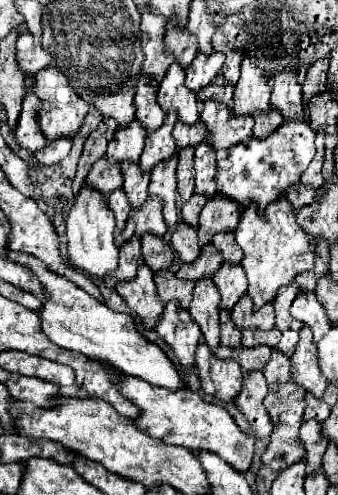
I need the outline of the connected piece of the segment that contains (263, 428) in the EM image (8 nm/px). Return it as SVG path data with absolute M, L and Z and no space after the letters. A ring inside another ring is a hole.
M252 371L244 375L242 391L236 399L236 407L242 411L242 415L252 427L254 437L258 439L268 437L272 431L270 417L266 415L266 409L262 405L262 399L266 397L266 393L268 393L268 387L266 387L264 375L260 371Z

